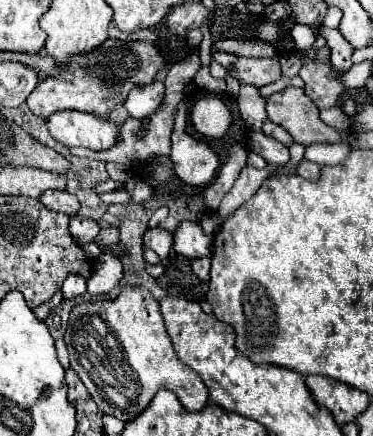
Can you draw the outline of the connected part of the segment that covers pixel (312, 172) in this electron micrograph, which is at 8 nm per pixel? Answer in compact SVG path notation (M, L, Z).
M301 160L297 164L297 174L307 180L317 180L319 178L319 164L313 164L309 160Z

